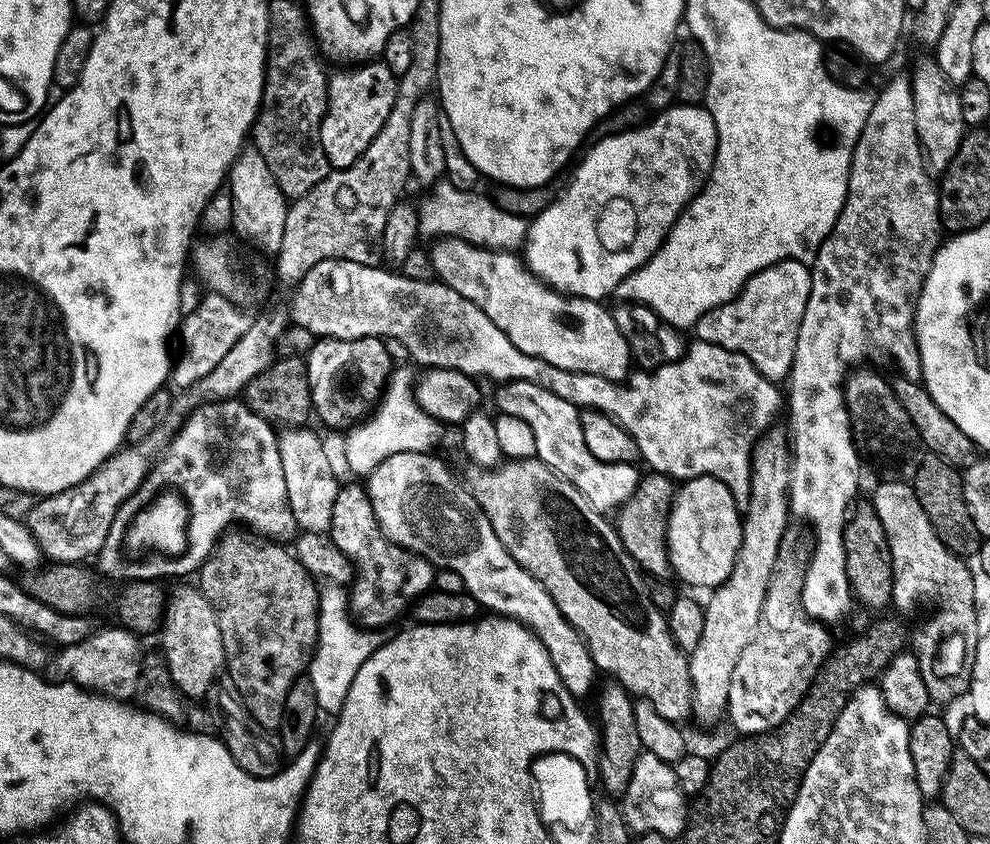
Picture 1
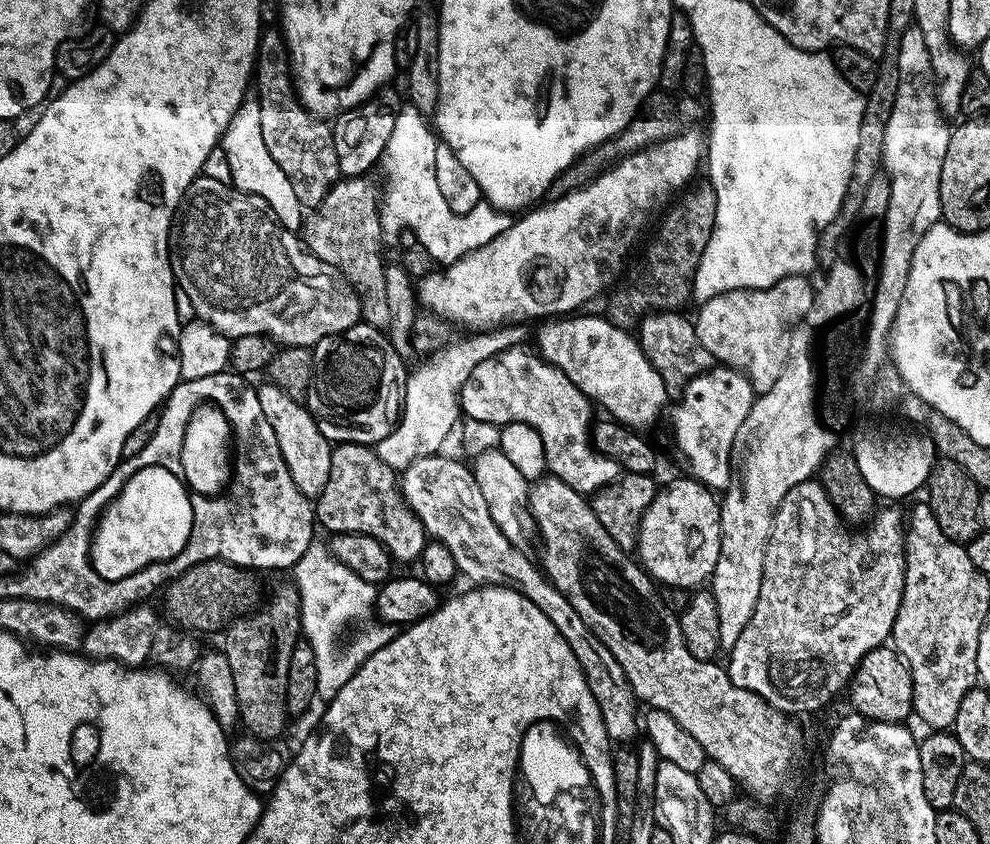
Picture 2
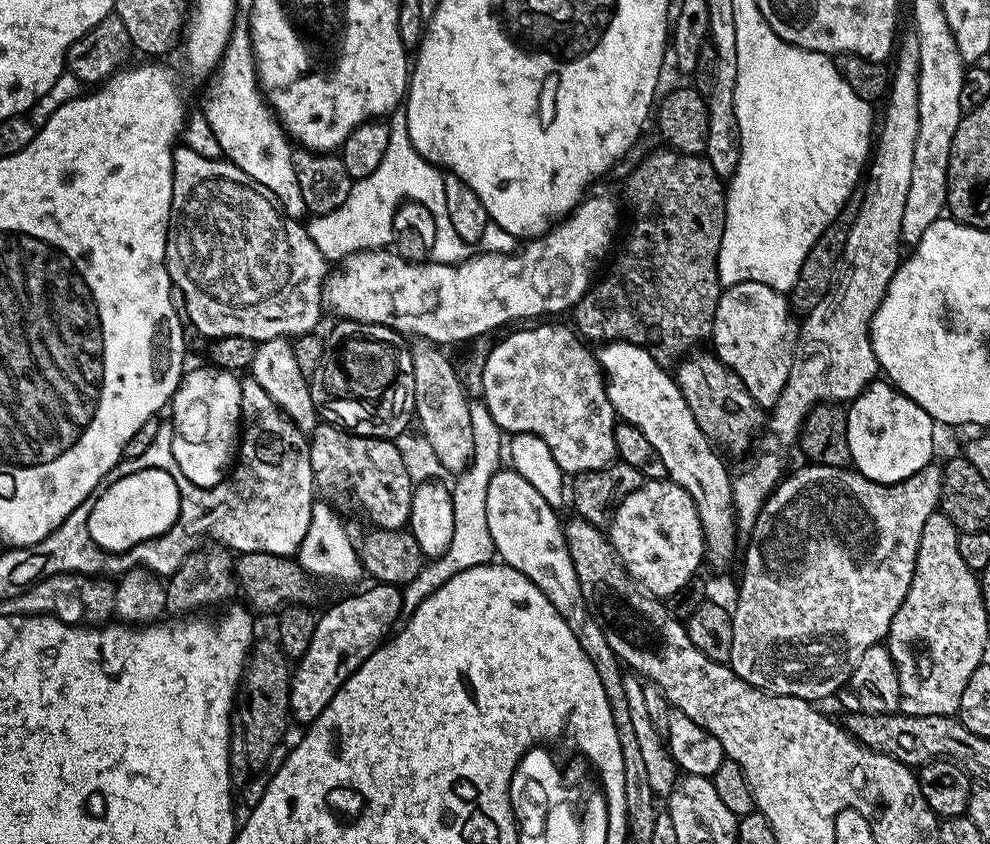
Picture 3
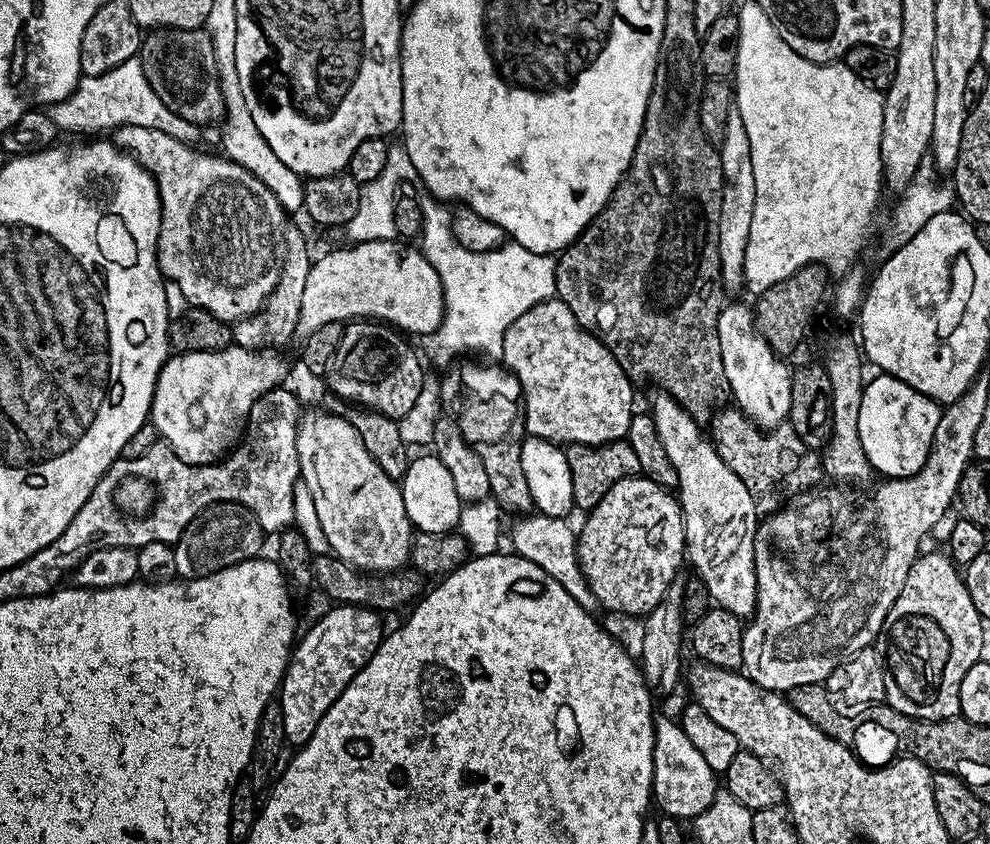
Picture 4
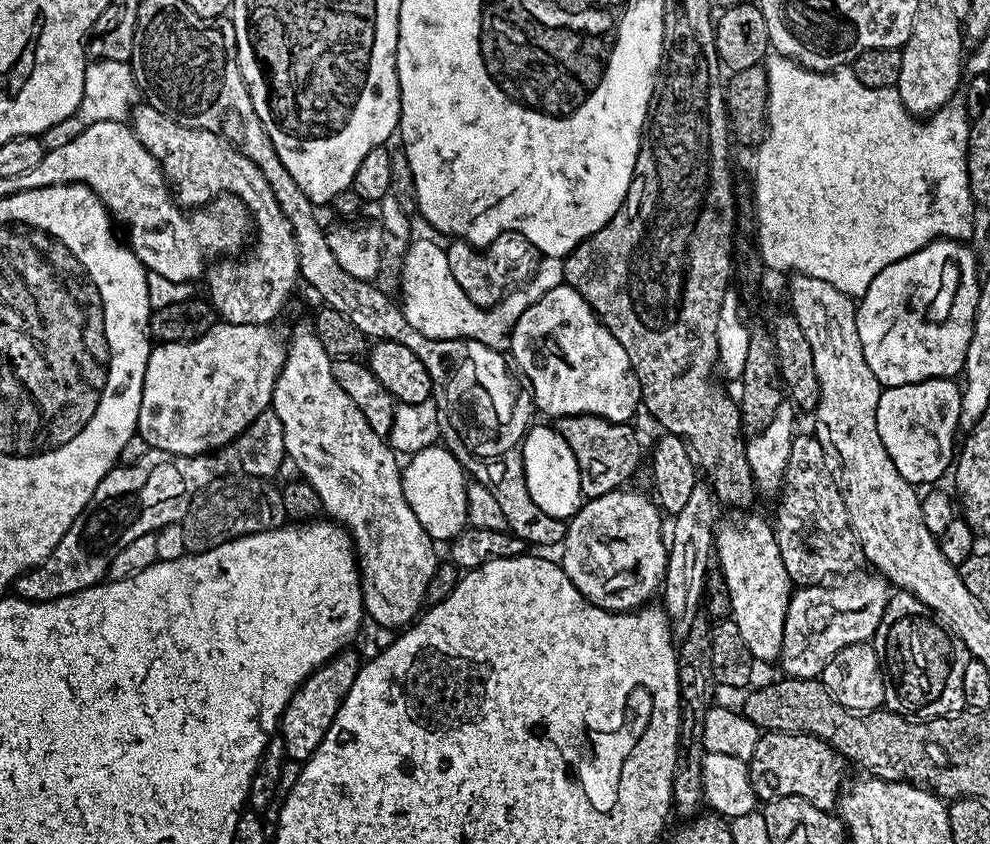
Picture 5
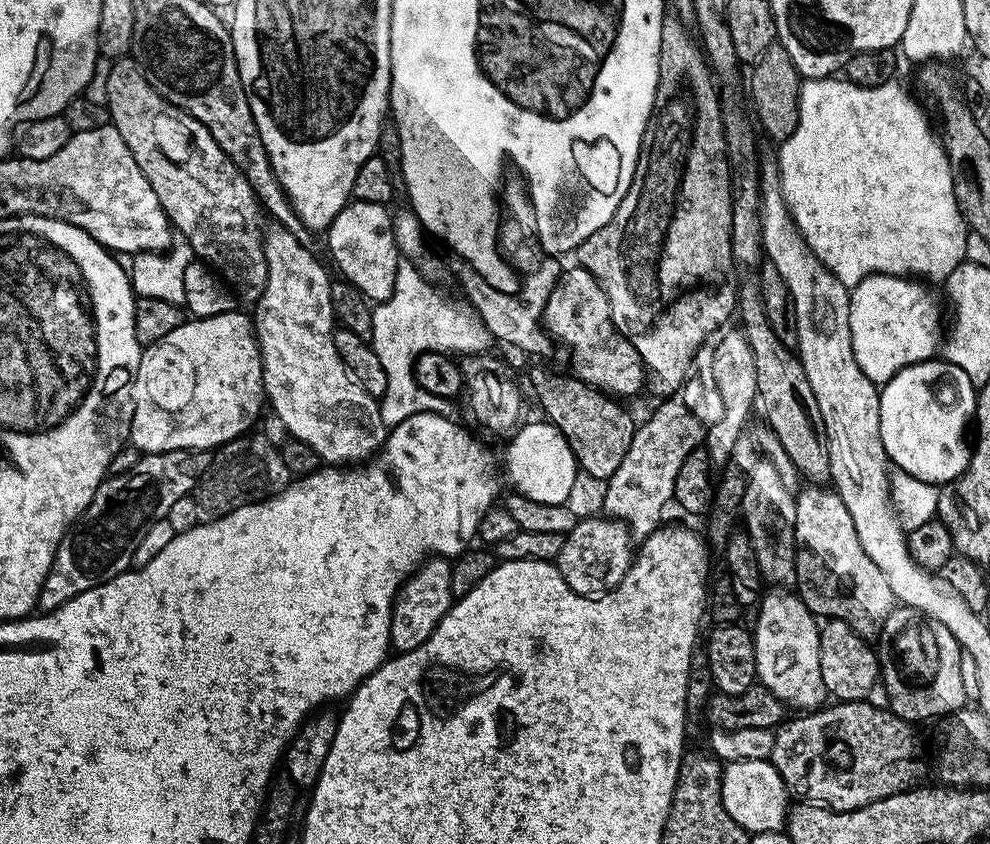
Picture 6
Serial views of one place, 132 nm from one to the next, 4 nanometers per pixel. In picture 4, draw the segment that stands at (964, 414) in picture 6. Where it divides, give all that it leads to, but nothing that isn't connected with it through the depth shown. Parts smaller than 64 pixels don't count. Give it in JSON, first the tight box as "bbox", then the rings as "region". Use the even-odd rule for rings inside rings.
{"bbox":[858,374,941,480],"region":[[[876,374],[873,380],[871,377],[864,386],[862,410],[858,410],[858,438],[862,438],[862,450],[866,450],[868,464],[877,473],[881,472],[881,477],[884,478],[900,480],[904,476],[918,474],[932,449],[941,411],[941,405],[936,401],[906,386],[901,380],[895,380],[887,374]]]}

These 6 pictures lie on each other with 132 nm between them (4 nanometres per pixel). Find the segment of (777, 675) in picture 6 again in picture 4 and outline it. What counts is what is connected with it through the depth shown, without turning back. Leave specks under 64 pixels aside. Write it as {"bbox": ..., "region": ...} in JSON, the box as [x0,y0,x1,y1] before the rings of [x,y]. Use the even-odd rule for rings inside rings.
{"bbox":[650,391,758,618],"region":[[[657,391],[650,415],[658,426],[658,438],[666,446],[674,470],[678,470],[678,499],[684,513],[686,560],[696,567],[695,575],[704,583],[713,601],[741,618],[756,611],[756,567],[754,544],[758,505],[750,490],[724,461],[717,445],[699,428],[697,417],[687,412],[667,392]]]}

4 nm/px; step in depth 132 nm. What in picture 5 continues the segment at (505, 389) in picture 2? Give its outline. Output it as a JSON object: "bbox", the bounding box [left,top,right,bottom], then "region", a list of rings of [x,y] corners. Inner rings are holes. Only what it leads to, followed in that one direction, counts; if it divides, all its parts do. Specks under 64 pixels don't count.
{"bbox":[510,284,641,424],"region":[[[568,284],[546,290],[521,314],[512,331],[510,356],[530,385],[535,407],[551,418],[601,416],[626,424],[641,407],[638,378],[622,342],[596,317],[586,298]]]}

